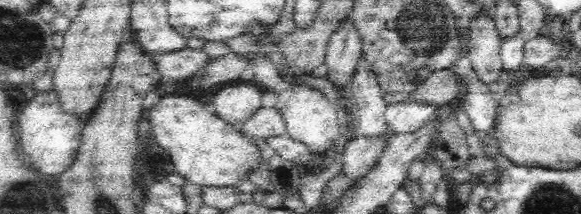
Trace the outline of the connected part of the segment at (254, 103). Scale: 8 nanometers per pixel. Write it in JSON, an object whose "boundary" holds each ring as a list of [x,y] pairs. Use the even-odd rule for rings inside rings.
{"boundary":[[[235,82],[224,85],[210,102],[222,121],[235,126],[246,123],[260,109],[264,95],[264,89],[256,83]]]}

